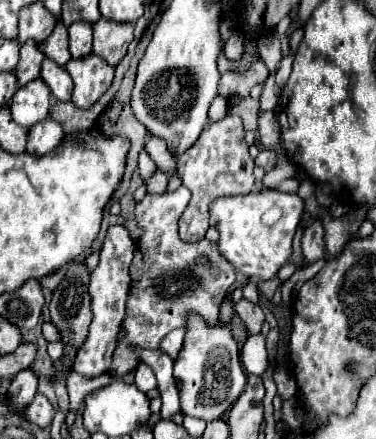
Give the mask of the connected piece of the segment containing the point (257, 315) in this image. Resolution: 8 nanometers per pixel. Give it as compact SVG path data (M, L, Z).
M240 300L236 304L236 312L244 320L244 324L248 328L248 334L260 334L262 324L264 324L264 312L258 304L254 304L250 300Z

